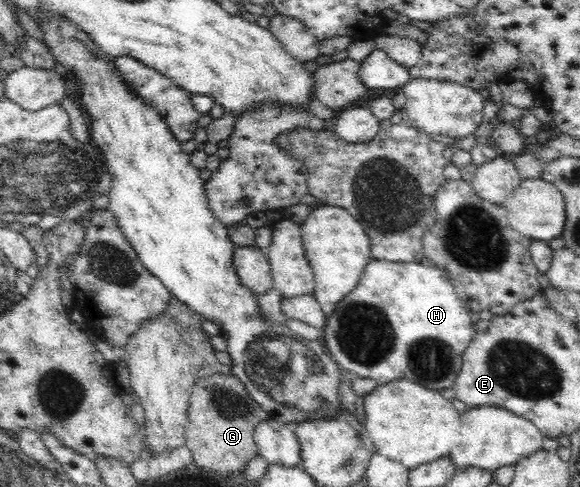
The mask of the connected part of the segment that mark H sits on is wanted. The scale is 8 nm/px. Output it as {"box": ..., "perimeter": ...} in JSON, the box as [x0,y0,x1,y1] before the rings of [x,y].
{"box":[322,259,483,390],"perimeter":[[[373,259],[365,267],[361,278],[357,282],[357,286],[347,296],[343,297],[343,300],[337,305],[335,312],[327,318],[322,330],[323,344],[333,354],[333,359],[341,369],[348,370],[357,377],[376,380],[379,385],[387,384],[391,380],[407,379],[415,380],[415,383],[423,384],[423,388],[431,390],[445,390],[449,386],[453,386],[453,382],[455,382],[455,378],[457,378],[457,374],[459,374],[462,367],[463,350],[471,344],[471,341],[476,336],[475,326],[483,315],[471,310],[459,300],[455,290],[453,290],[453,286],[451,286],[451,281],[447,280],[447,278],[447,273],[442,268],[432,267],[425,263],[395,263]]]}

